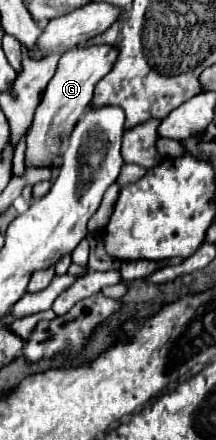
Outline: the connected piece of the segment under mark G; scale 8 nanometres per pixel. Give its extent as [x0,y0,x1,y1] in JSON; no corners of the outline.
[26,45,118,167]

